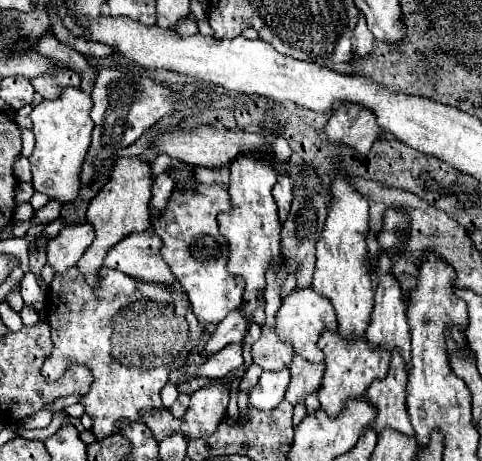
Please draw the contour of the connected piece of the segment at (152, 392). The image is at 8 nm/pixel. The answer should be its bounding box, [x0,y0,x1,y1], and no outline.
[42,266,174,440]

